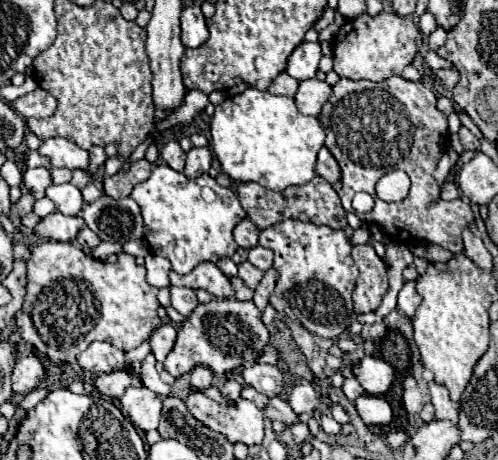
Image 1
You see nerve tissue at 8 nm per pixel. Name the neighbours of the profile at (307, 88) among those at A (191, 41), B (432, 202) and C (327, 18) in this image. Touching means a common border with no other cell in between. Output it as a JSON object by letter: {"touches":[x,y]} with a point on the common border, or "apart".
{"A":"apart","B":{"touches":[325,102]},"C":"apart"}

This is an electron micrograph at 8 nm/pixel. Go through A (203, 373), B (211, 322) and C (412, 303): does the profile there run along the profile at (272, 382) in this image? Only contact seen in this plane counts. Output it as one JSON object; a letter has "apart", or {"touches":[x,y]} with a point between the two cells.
{"A":"apart","B":{"touches":[246,364]},"C":"apart"}

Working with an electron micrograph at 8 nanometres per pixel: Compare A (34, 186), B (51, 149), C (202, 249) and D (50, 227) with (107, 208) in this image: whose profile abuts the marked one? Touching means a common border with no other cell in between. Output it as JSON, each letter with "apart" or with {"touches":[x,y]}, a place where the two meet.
{"A":"apart","B":"apart","C":{"touches":[141,214]},"D":{"touches":[83,219]}}

